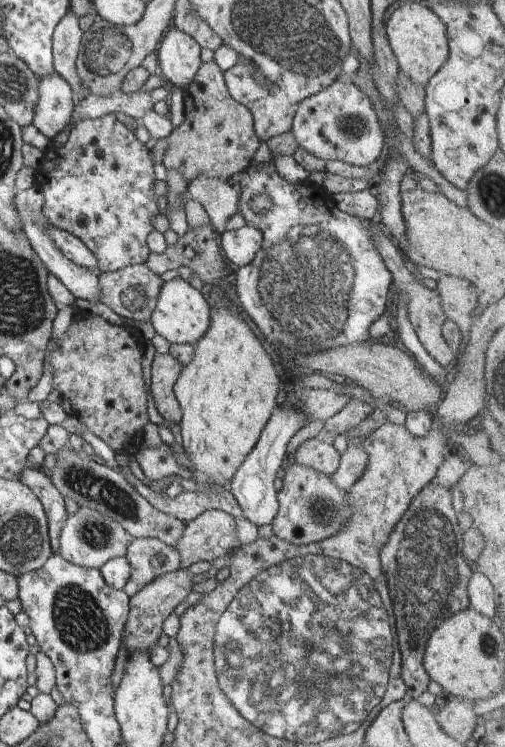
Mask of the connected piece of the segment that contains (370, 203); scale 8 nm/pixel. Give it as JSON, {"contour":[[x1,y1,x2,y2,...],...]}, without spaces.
{"contour":[[371,188,351,193,337,193,332,197,342,212,361,219,371,220,380,207,380,202]]}

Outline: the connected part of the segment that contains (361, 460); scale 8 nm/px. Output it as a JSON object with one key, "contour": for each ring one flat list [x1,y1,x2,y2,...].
{"contour":[[348,443,344,454,341,455,340,464,330,479,336,483,339,489,348,493,354,484,360,480,360,477,365,474,368,463,369,456,363,446]]}

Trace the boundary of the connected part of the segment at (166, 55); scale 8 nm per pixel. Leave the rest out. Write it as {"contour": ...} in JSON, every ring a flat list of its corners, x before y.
{"contour":[[174,25,165,31,156,53,158,72,170,88,184,91,193,81,201,67,200,48,194,38]]}

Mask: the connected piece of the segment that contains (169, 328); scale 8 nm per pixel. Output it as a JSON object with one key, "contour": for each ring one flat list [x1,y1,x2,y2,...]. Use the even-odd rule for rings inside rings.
{"contour":[[180,277,164,282,160,289,157,305,151,314,155,332,172,344,191,344,194,346,205,334,211,321,211,308,204,296,188,281]]}

